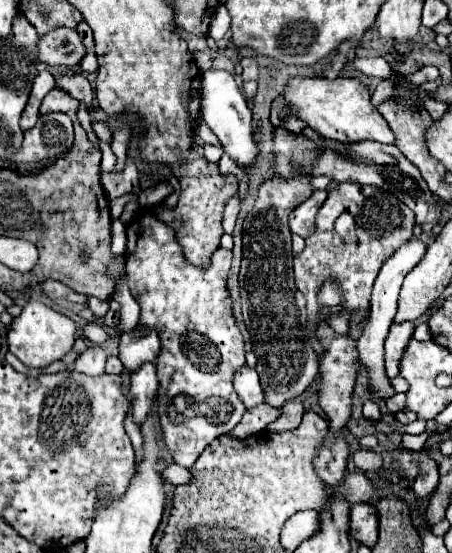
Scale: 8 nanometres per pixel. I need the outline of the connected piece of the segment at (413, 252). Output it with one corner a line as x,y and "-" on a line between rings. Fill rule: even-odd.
414,239
414,241
408,241
404,243
386,263
384,267
380,269
378,277
376,277
376,283
374,283
374,289
372,289
372,307
370,307
370,319
368,319
368,325
366,329
362,331
360,339
358,339
358,353
360,353
360,361
362,365
366,367
366,373
368,373
368,387
372,391
372,395
376,399
388,399
392,397
396,391
392,389
390,385
390,379
386,375
386,369
384,369
384,341
388,337
388,329
392,325
392,317
396,315
396,309
398,309
398,293
400,293
400,285
404,281
404,277
420,263
420,259
424,257
426,253
426,243
422,243
420,239

